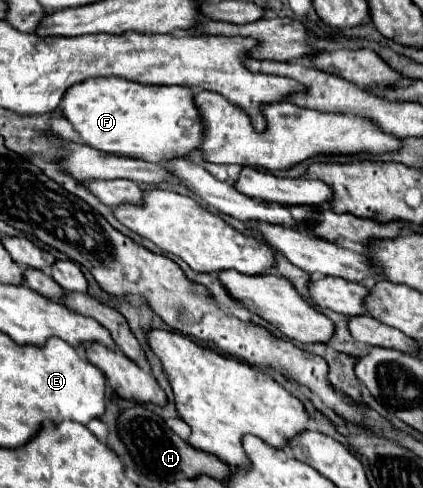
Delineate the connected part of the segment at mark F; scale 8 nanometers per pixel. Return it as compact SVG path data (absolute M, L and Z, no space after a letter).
M117 77L83 81L67 89L61 111L85 145L153 163L187 155L199 147L203 133L193 91L177 85L153 85L153 89L145 89L143 85L129 85L129 81L117 81Z

